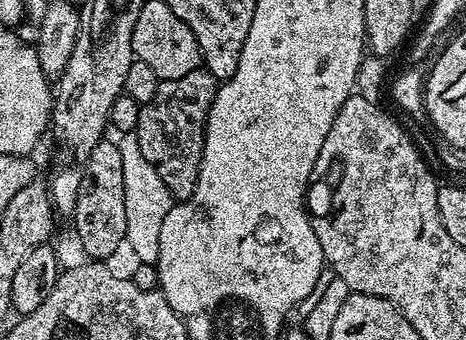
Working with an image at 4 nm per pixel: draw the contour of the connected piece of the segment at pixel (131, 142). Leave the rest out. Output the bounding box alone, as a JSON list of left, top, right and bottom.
[119,134,171,263]

